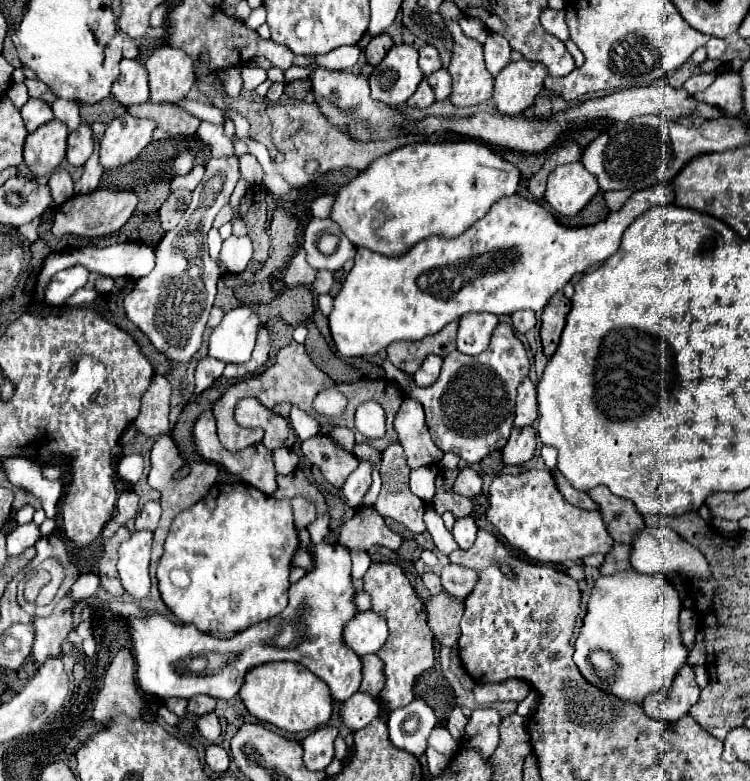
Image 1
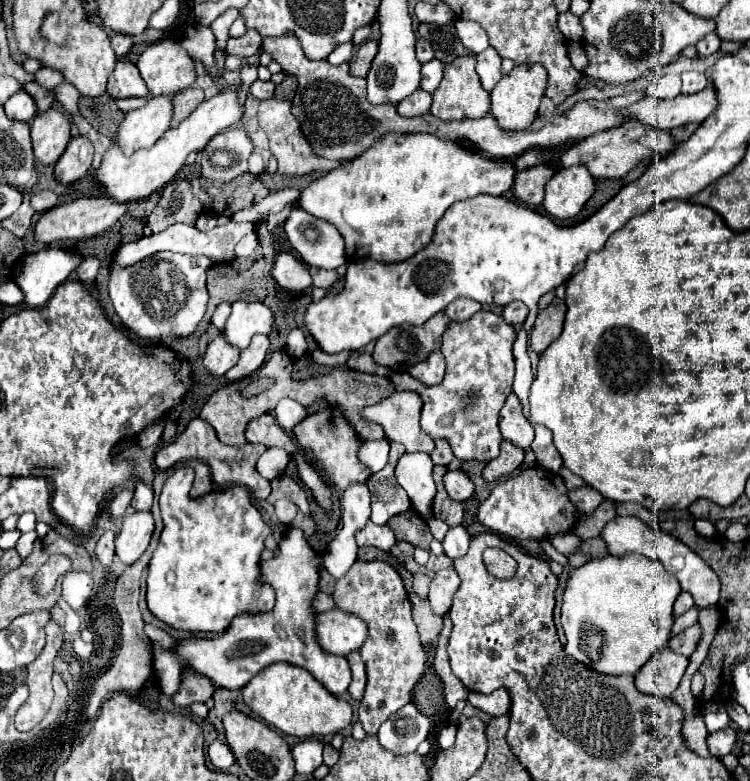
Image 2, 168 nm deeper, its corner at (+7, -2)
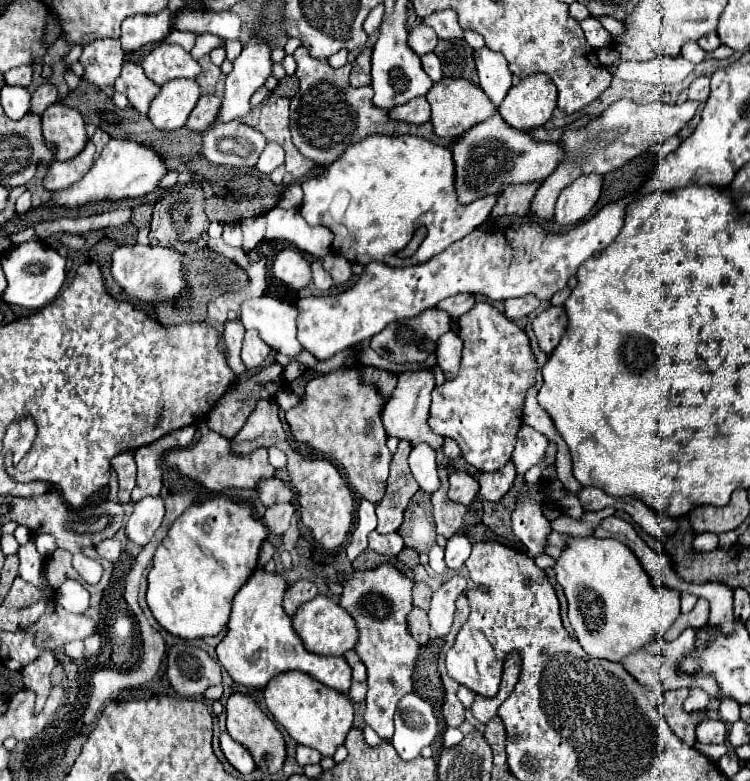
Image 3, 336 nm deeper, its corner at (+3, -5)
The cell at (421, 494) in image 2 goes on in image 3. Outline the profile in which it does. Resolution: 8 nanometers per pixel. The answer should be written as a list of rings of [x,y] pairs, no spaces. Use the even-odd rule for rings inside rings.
[[[427,443],[413,445],[411,455],[409,455],[409,467],[413,477],[419,483],[419,489],[425,493],[433,493],[439,487],[439,477],[437,477],[437,463],[435,463],[435,451]]]

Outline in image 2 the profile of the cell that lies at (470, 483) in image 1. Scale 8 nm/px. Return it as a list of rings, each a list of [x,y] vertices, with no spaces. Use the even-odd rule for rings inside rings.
[[[457,470],[457,472],[447,472],[445,474],[445,478],[443,478],[443,482],[445,482],[445,490],[447,490],[447,494],[449,494],[449,498],[453,498],[453,500],[467,500],[471,494],[473,494],[473,490],[475,490],[475,486],[473,486],[473,482],[461,472],[461,470]]]

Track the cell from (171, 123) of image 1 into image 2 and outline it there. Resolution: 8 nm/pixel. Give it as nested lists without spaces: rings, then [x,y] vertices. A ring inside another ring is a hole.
[[[189,88],[185,92],[179,92],[175,96],[175,100],[173,100],[173,120],[171,120],[171,126],[181,124],[181,120],[185,120],[203,100],[205,100],[205,94],[199,88]]]

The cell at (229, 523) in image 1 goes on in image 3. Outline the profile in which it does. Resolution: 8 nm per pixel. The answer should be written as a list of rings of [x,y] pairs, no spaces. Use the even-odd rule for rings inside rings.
[[[215,497],[201,505],[191,505],[185,509],[171,529],[167,537],[155,551],[153,567],[149,571],[149,589],[147,589],[147,605],[157,619],[157,623],[175,637],[181,639],[201,639],[209,635],[219,635],[229,621],[233,595],[245,585],[245,581],[257,569],[259,547],[269,531],[265,525],[253,517],[249,505],[237,505],[227,497]]]

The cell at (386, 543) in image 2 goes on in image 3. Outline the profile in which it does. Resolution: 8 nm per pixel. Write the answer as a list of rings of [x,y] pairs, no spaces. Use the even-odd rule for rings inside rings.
[[[377,531],[369,533],[369,549],[377,551],[381,555],[395,557],[403,547],[405,547],[405,543],[399,533],[389,533],[389,535],[381,535]]]

